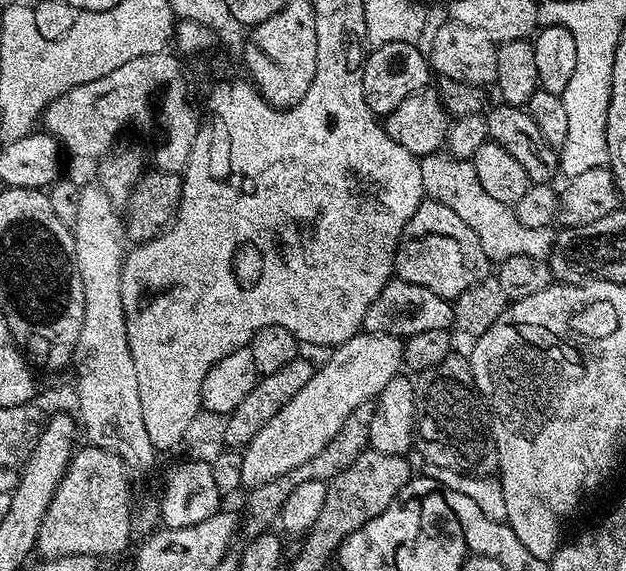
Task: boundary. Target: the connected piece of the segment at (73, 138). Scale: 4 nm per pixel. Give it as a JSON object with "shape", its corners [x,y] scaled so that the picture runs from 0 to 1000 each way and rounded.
{"shape":[[[259,89],[228,96],[206,105],[187,123],[163,138],[165,163],[158,168],[157,145],[137,147],[118,161],[96,168],[86,175],[65,203],[65,217],[77,238],[86,238],[102,261],[107,259],[126,280],[157,284],[182,261],[182,249],[196,224],[219,205],[224,189],[233,182],[232,168],[254,159],[254,140],[228,140],[228,112],[235,105],[281,105],[272,89]]]}

